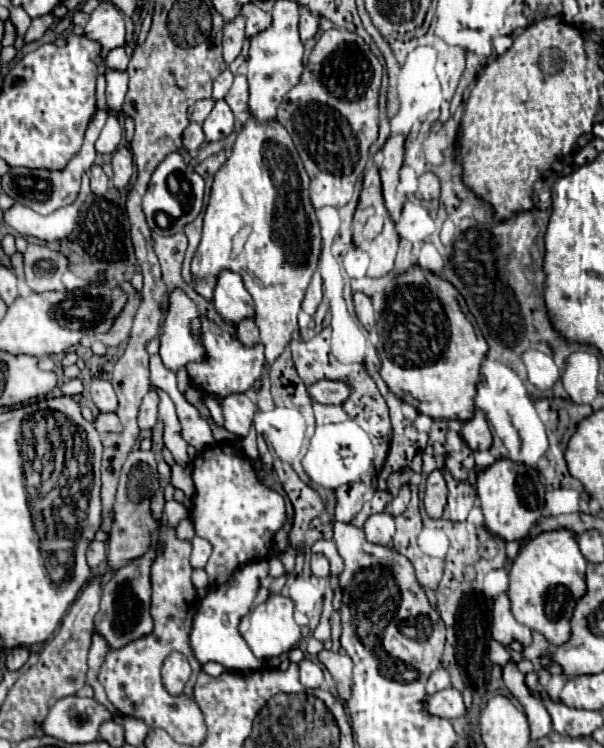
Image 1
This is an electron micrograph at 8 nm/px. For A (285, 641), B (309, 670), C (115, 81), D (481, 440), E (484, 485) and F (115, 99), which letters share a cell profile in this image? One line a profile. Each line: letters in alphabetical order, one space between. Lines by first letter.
A
B
C F
D
E

